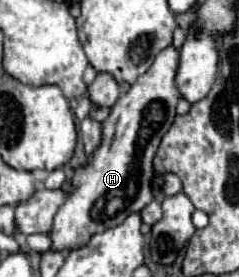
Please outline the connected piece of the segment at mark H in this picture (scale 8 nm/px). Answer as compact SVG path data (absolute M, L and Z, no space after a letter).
M174 45L160 51L152 67L136 79L128 93L120 95L108 119L102 123L102 145L92 153L88 163L80 167L72 179L72 193L58 209L52 223L50 251L72 251L84 247L88 239L108 227L120 225L128 215L138 213L152 199L152 159L162 135L174 122L180 91L176 91L176 71L180 53Z

